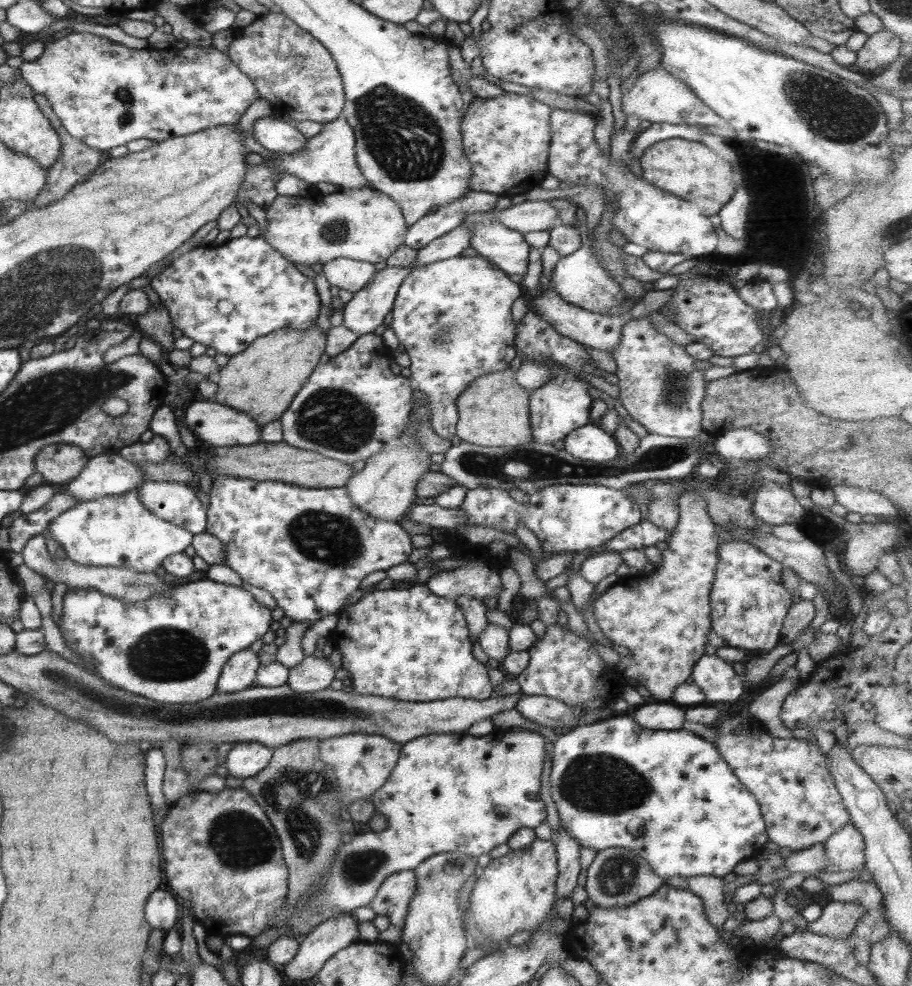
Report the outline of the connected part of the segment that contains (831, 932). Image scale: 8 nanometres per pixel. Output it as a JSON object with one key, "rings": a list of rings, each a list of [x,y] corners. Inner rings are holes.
{"rings":[[[829,902],[817,920],[807,923],[807,933],[845,938],[852,934],[856,922],[866,913],[865,908],[851,902]]]}

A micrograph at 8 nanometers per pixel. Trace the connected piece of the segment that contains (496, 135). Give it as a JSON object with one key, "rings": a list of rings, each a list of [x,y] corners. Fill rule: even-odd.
{"rings":[[[506,92],[497,98],[476,98],[465,101],[465,112],[460,124],[462,147],[471,165],[469,188],[471,191],[513,197],[540,186],[546,171],[550,143],[549,115],[553,108],[531,97]]]}

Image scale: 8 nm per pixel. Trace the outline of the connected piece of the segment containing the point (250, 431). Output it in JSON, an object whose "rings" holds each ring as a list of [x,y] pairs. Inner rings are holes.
{"rings":[[[213,401],[193,402],[185,414],[185,426],[210,448],[249,446],[260,441],[260,426],[249,416]]]}

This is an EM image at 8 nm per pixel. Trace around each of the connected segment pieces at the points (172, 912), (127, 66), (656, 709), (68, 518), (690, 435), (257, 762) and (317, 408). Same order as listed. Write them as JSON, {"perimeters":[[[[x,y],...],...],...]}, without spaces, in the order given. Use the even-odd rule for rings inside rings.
{"perimeters":[[[[155,890],[145,902],[145,920],[151,930],[173,928],[179,919],[181,904],[169,891]]],[[[68,33],[61,39],[56,39],[50,43],[45,42],[43,52],[41,52],[39,57],[33,61],[22,61],[18,69],[20,78],[27,81],[31,91],[41,94],[41,96],[47,99],[53,114],[60,120],[61,126],[63,126],[73,138],[79,138],[83,144],[100,152],[115,148],[115,146],[123,146],[130,140],[135,139],[161,142],[162,140],[177,136],[187,136],[194,132],[219,125],[236,125],[247,106],[249,106],[255,98],[258,98],[258,92],[254,84],[247,79],[244,73],[241,73],[241,71],[237,69],[237,65],[233,64],[233,61],[229,59],[227,55],[217,51],[213,46],[193,47],[188,45],[181,50],[176,50],[174,47],[159,50],[150,46],[145,46],[142,49],[131,49],[95,34]]],[[[657,702],[641,706],[637,712],[631,710],[633,720],[644,729],[675,730],[681,729],[684,711],[671,702]]],[[[136,490],[78,502],[73,508],[49,519],[46,529],[48,536],[63,549],[66,558],[79,566],[121,566],[135,572],[151,572],[159,568],[164,558],[182,553],[192,539],[187,530],[149,512],[139,502]]],[[[645,318],[633,319],[621,327],[621,340],[610,352],[616,364],[618,398],[625,412],[641,424],[647,434],[699,440],[701,432],[701,401],[706,381],[703,371],[695,368],[695,359],[685,352],[683,346],[671,342],[659,334],[655,325]]],[[[258,742],[235,743],[223,766],[233,778],[250,778],[265,768],[271,756],[272,750]]],[[[370,333],[359,336],[349,348],[331,357],[327,363],[318,363],[278,419],[282,426],[282,441],[293,448],[318,452],[325,458],[351,465],[357,460],[365,462],[385,443],[395,440],[409,418],[413,389],[407,378],[391,373],[392,354],[380,336]]]]}

